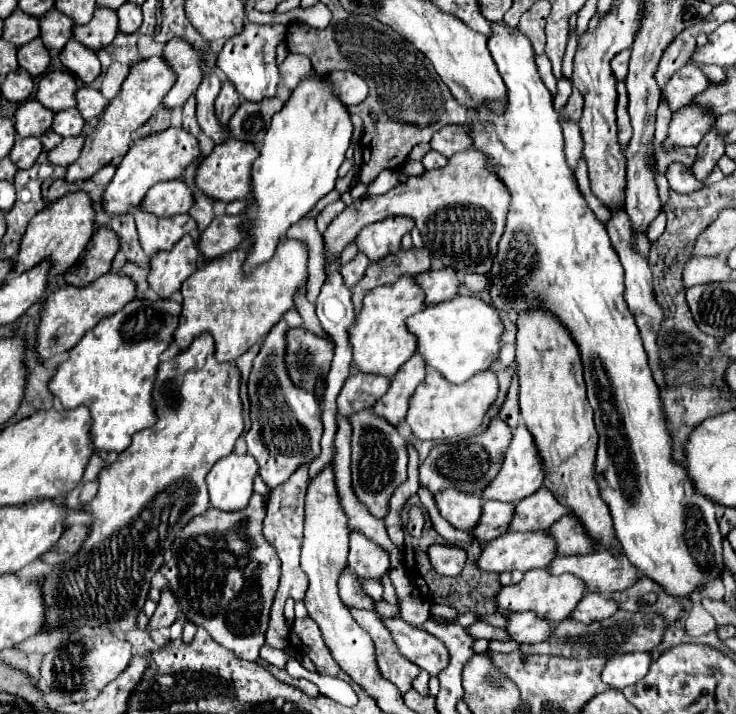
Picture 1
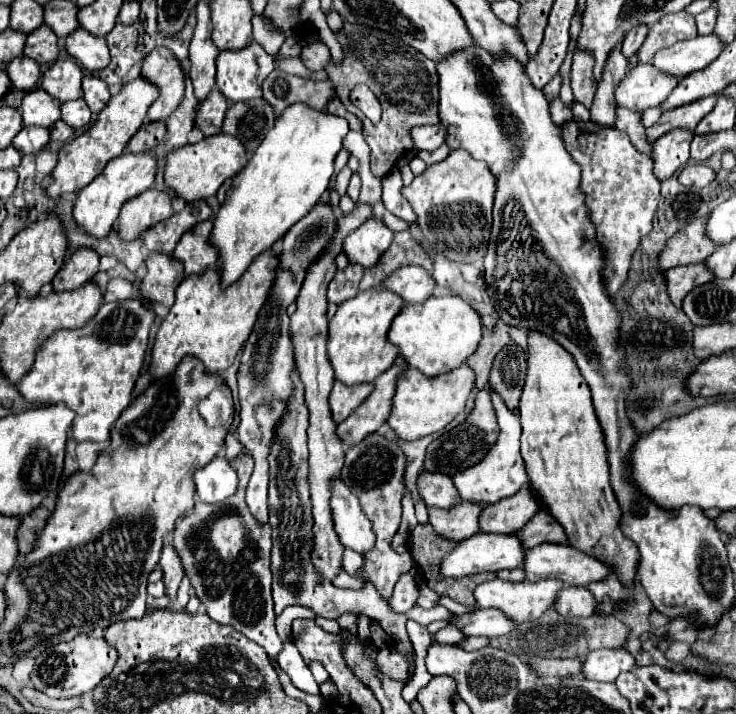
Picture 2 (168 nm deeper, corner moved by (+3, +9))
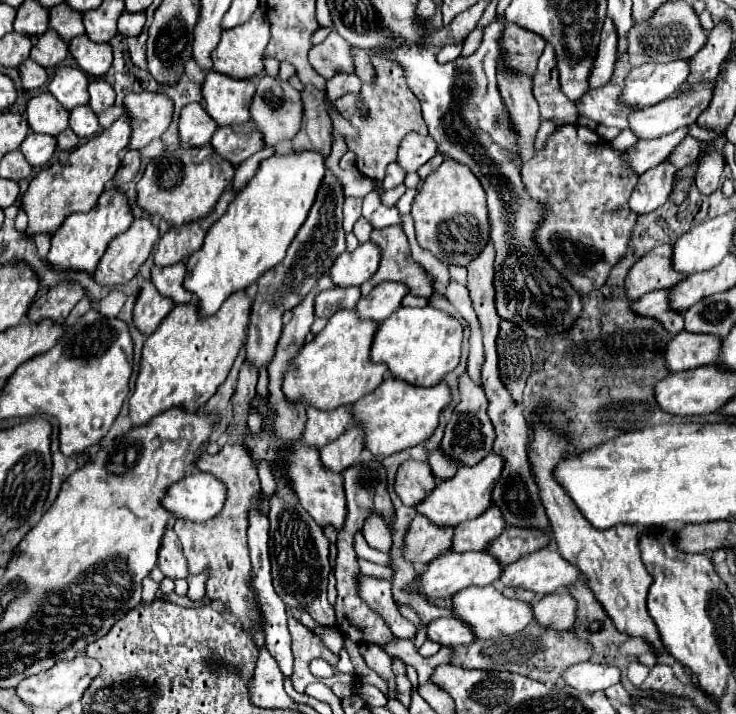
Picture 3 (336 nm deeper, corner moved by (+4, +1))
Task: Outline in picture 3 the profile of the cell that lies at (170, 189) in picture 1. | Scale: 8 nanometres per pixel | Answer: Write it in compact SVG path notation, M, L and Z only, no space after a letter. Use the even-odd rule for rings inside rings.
M148 218L134 220L124 234L116 236L110 242L106 254L102 256L94 272L94 280L100 286L126 284L138 274L140 266L150 256L156 240L158 240L158 228L154 228Z

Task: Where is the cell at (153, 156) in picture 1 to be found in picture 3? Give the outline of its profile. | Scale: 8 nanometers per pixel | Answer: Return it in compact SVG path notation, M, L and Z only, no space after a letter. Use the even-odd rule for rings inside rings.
M108 188L108 190L104 190L100 200L96 202L96 206L88 214L78 212L78 214L70 214L64 220L60 230L52 236L52 248L46 256L46 262L54 270L62 270L62 272L72 270L72 272L92 274L96 270L102 254L106 252L110 240L114 240L118 234L126 232L130 224L132 224L132 214L130 214L130 206L126 202L124 192Z

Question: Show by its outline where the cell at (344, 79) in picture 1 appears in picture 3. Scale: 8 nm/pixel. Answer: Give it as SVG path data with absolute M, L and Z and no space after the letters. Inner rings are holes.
M268 74L256 82L256 94L250 106L250 120L254 122L256 130L262 134L266 146L276 146L282 140L294 138L296 130L300 128L300 118L302 118L302 106L300 106L298 90L294 90L288 82L282 82Z

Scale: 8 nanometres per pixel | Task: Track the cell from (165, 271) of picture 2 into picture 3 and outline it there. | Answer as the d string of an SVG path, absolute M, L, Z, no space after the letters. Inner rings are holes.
M146 280L134 304L132 322L144 336L150 336L170 310L172 302L168 302L168 298L160 298L160 294L156 294L156 288Z

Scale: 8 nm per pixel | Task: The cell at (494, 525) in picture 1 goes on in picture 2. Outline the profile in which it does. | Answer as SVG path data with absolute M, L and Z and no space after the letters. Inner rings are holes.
M463 502L453 510L429 508L429 524L439 536L461 542L479 532L479 516L483 508L485 506L477 502Z

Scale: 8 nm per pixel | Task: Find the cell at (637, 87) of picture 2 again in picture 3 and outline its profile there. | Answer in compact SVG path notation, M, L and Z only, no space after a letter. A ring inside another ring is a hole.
M604 84L596 90L582 94L576 100L578 114L584 118L590 118L596 124L616 126L620 130L628 128L626 118L628 118L630 110L624 110L624 106L616 104L616 94L620 94L618 84Z

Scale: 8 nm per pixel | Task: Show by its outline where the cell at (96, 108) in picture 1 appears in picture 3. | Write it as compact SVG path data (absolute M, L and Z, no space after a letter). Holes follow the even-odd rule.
M92 80L90 86L88 86L88 92L90 92L90 108L100 114L104 112L106 108L110 108L114 104L114 98L116 98L116 92L114 88L106 82L106 80Z

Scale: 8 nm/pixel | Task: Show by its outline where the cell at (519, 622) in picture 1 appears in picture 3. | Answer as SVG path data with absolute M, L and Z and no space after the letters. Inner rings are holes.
M436 618L426 626L426 638L432 642L438 642L440 646L458 646L474 642L472 630L464 626L464 622L456 622L456 618Z

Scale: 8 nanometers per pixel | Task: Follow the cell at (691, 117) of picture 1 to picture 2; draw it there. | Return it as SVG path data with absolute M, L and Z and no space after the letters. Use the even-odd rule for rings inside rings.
M675 128L663 134L653 144L653 174L657 180L665 180L673 176L679 168L683 168L689 160L689 144L693 140L693 132L685 128Z

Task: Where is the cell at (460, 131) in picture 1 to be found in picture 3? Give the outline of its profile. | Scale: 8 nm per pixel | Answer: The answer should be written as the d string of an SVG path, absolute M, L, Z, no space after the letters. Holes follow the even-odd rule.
M408 134L408 138L404 138L404 142L400 144L396 162L402 166L406 174L410 174L418 172L418 168L426 164L434 154L436 154L436 142L432 142L430 136Z

